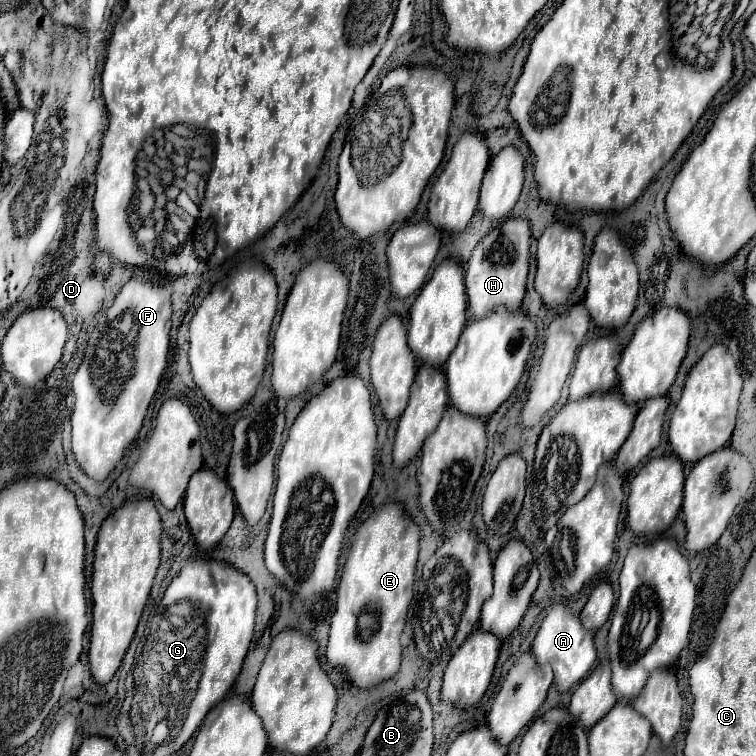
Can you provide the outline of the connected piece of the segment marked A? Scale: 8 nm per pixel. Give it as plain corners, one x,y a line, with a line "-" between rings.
554,605
544,621
540,623
540,629
536,633
536,639
532,643
532,653
540,663
550,663
554,671
554,685
560,693
572,689
582,681
588,671
592,669
596,661
596,647
594,647
594,633
588,631
576,615
570,613
566,605

